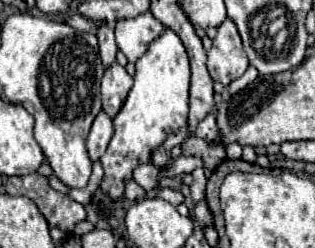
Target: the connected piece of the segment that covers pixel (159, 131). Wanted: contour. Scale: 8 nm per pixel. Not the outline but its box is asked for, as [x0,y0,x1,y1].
[100,28,190,202]

